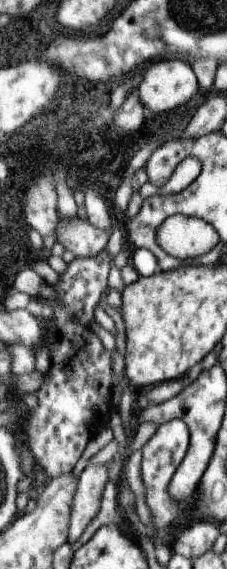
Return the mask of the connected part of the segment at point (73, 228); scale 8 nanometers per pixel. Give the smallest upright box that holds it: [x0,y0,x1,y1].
[54,216,112,258]

